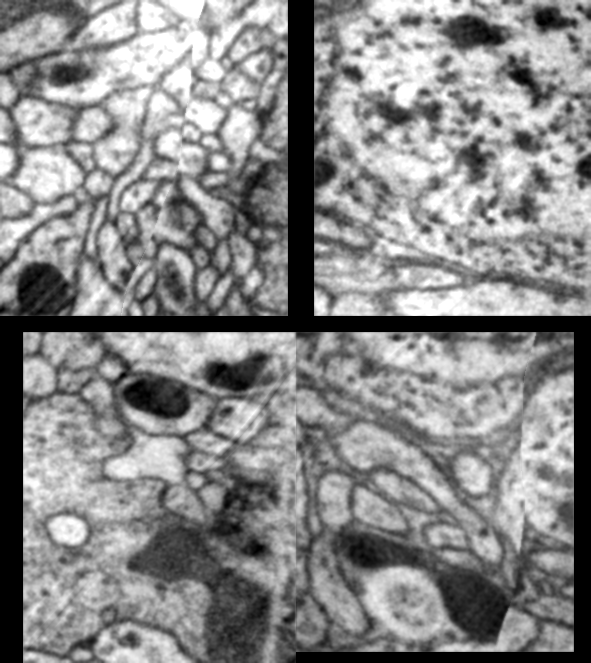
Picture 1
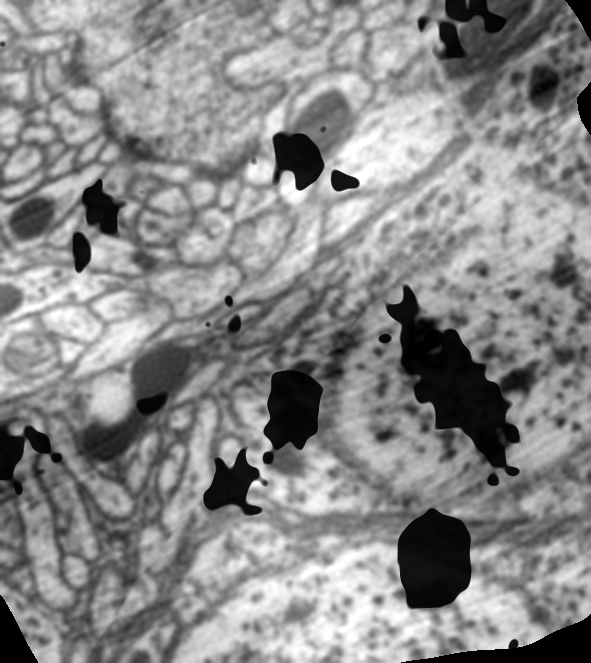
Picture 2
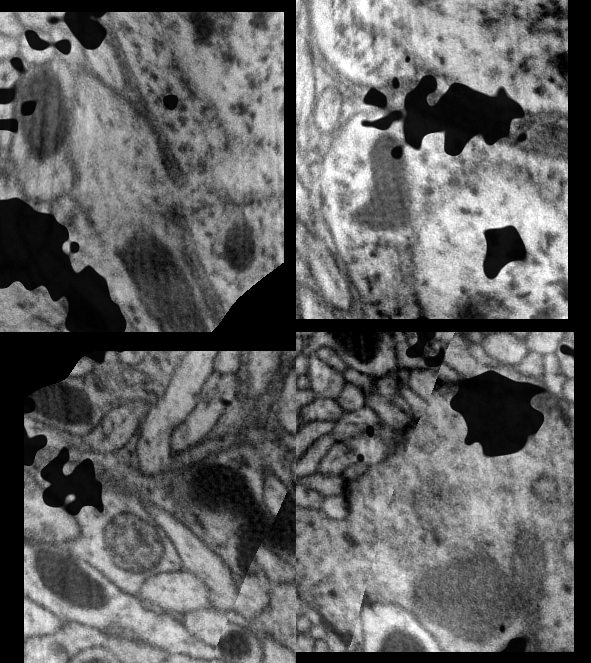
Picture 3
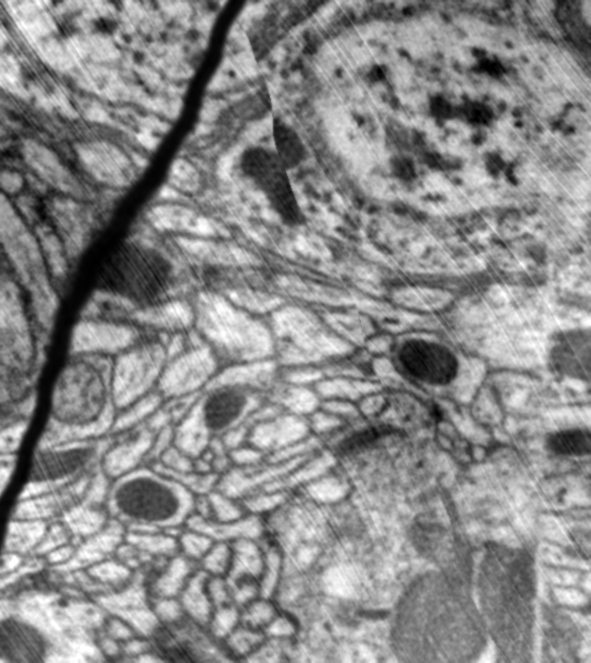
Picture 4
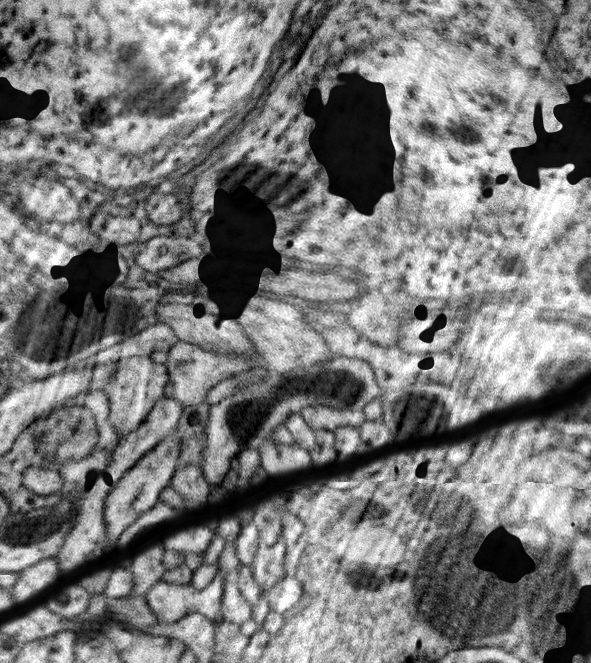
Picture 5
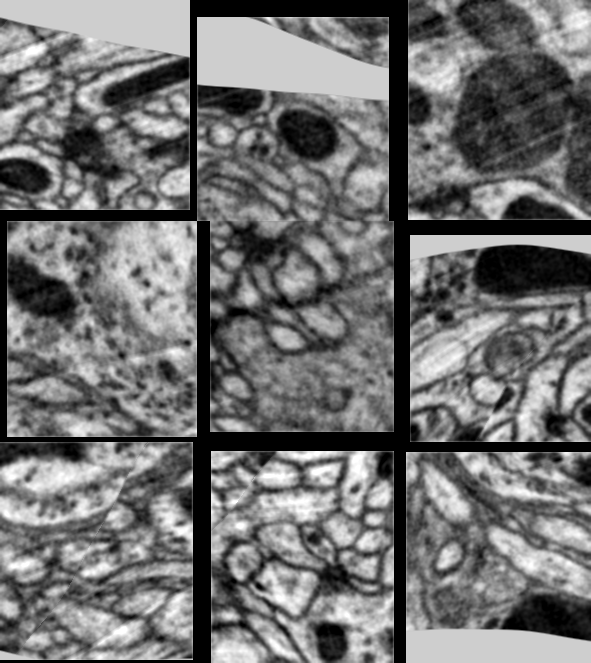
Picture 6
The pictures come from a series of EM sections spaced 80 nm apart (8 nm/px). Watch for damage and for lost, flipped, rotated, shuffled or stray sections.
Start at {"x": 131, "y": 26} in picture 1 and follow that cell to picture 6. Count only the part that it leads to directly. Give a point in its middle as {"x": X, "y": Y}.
{"x": 2, "y": 49}

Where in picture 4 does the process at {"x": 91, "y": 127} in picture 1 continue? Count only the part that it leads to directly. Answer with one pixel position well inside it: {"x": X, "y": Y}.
{"x": 47, "y": 506}

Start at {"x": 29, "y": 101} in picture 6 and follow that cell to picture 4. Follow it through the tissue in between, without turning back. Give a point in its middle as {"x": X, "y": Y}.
{"x": 125, "y": 457}

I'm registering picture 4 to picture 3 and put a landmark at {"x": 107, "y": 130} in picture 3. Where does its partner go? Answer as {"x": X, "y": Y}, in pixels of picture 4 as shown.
{"x": 466, "y": 324}

